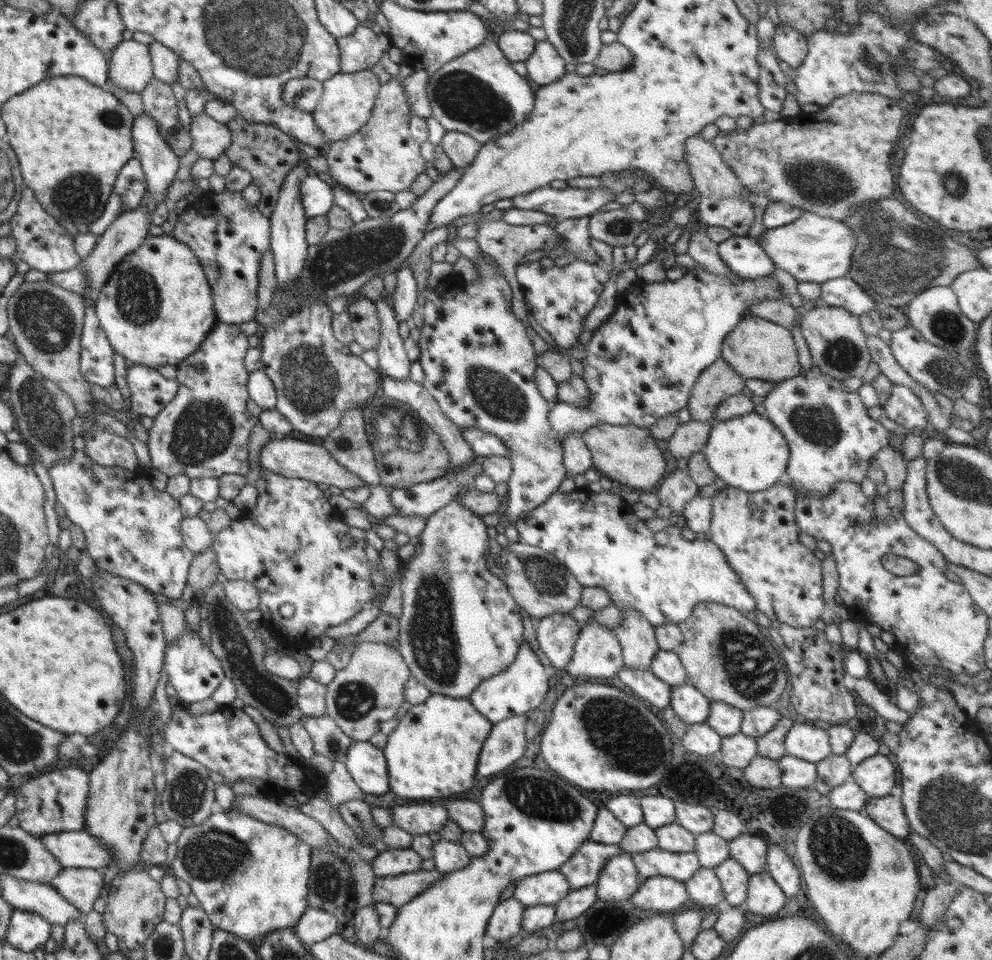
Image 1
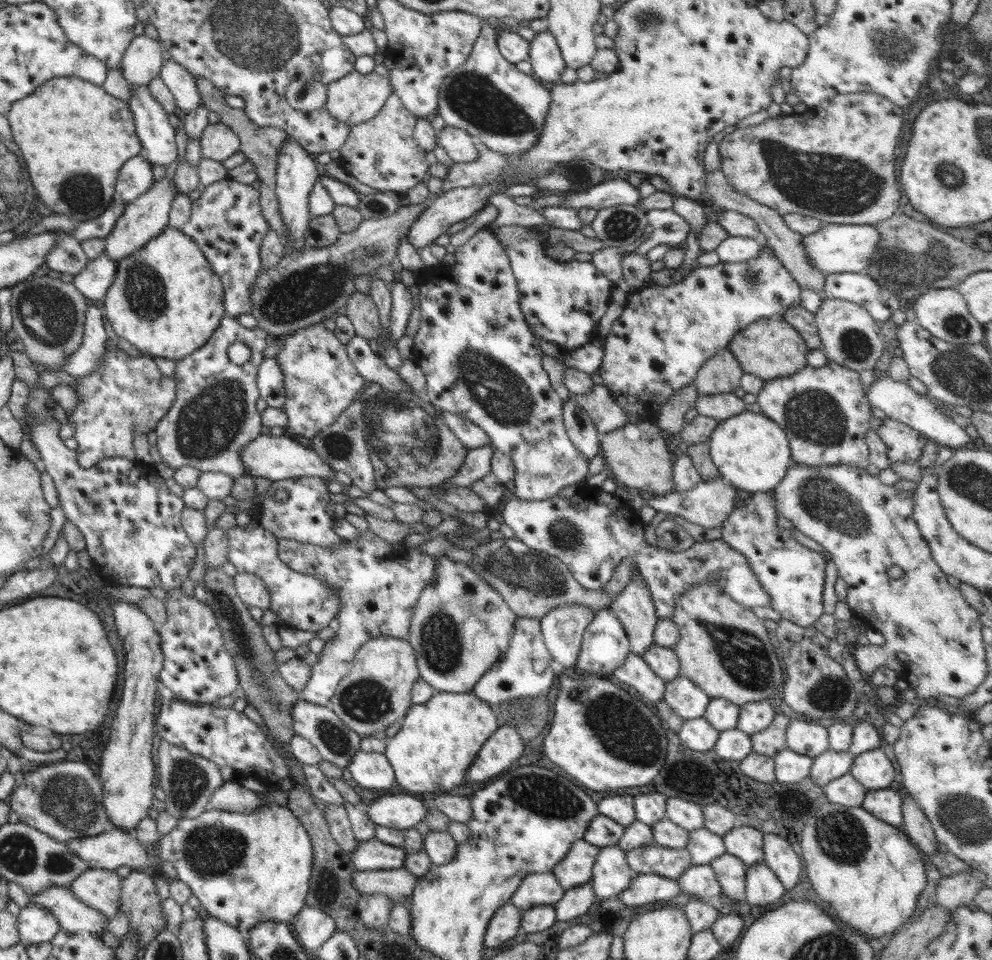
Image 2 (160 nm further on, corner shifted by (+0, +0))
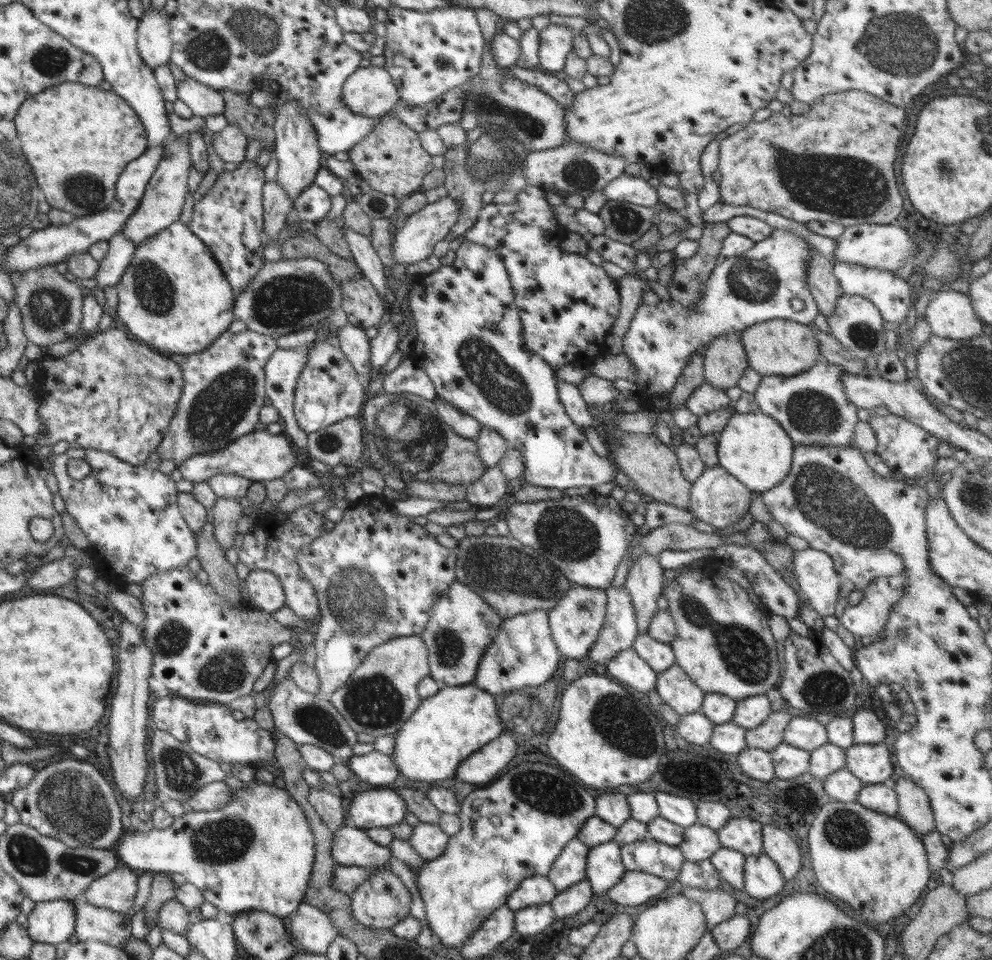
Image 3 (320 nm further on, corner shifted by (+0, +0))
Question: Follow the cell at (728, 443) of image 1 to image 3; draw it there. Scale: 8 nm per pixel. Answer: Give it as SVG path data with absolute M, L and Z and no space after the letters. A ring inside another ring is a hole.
M758 411L733 412L722 432L717 434L719 466L746 488L759 493L780 484L790 473L795 444L788 433L771 416Z

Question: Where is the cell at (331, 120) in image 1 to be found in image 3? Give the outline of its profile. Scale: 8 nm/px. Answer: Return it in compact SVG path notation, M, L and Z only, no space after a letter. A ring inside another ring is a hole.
M360 67L345 80L342 100L363 117L384 117L401 103L394 81L384 67Z

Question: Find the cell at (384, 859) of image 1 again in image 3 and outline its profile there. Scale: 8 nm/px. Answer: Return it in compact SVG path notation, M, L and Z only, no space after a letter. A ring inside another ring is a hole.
M350 823L333 834L332 857L346 867L383 867L392 857L390 848L376 844L363 829Z

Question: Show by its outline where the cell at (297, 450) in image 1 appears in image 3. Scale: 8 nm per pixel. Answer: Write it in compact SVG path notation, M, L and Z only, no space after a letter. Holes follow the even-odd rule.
M267 430L252 431L250 434L237 438L227 444L223 449L212 452L198 453L178 465L184 480L199 483L208 481L210 477L218 474L236 475L252 481L268 481L282 479L286 472L296 468L297 451L293 444L284 435L272 435Z

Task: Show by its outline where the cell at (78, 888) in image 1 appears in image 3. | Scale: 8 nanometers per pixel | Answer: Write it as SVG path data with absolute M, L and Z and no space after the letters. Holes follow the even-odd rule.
M120 864L106 877L92 881L81 898L98 908L126 914L132 908L138 893L138 879L138 873Z

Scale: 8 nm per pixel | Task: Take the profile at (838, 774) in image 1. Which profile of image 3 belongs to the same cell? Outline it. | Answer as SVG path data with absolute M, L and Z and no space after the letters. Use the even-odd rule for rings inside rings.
M830 742L815 748L810 753L809 772L823 781L831 772L845 766L845 750Z

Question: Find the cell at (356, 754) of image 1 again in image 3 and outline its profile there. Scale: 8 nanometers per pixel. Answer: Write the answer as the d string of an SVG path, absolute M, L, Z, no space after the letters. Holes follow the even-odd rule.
M376 750L352 755L345 763L356 777L374 786L390 786L398 778L399 770L393 758Z

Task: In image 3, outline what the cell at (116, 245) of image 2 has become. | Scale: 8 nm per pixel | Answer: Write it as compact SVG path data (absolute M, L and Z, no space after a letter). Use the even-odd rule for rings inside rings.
M174 136L178 149L162 159L157 169L150 177L150 182L142 195L140 204L132 216L125 222L121 230L134 244L140 244L143 240L154 237L161 230L169 227L180 218L182 206L186 204L186 194L188 194L188 174L193 166L189 151L189 138L184 136Z

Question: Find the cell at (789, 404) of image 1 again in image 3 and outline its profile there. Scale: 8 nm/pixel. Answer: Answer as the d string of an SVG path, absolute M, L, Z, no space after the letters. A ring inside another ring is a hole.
M823 359L819 360L814 367L799 373L795 376L764 376L761 378L760 386L754 394L756 398L757 411L771 416L788 433L792 442L796 445L832 445L833 447L845 447L846 445L855 446L853 442L855 424L858 419L858 407L848 401L844 393L844 384L841 378L846 376L844 369L826 363Z

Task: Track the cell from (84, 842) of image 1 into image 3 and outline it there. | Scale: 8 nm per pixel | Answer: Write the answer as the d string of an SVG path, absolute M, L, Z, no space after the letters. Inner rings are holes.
M256 778L250 781L247 787L236 789L229 802L230 804L226 804L222 809L210 809L209 811L193 814L185 813L182 817L176 818L170 827L163 830L154 828L149 832L134 831L132 833L124 830L122 837L116 841L116 845L108 850L114 854L114 858L118 858L120 864L128 866L128 868L138 874L146 872L151 872L152 874L181 874L186 879L186 882L203 892L205 900L211 902L220 912L224 911L229 915L237 915L246 911L259 910L262 913L268 913L281 919L290 916L300 906L300 903L304 902L303 899L308 890L315 858L315 838L310 831L308 822L306 822L304 812L298 806L297 800L290 796L286 789L280 789L273 783L260 783Z

